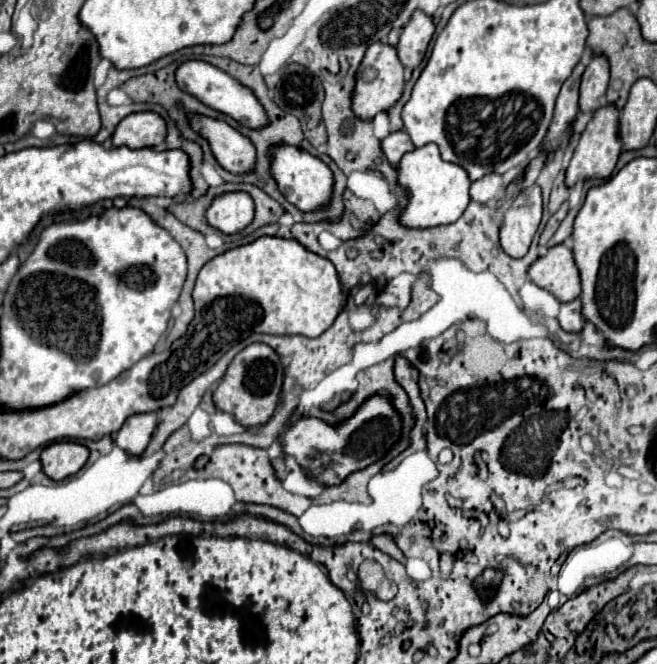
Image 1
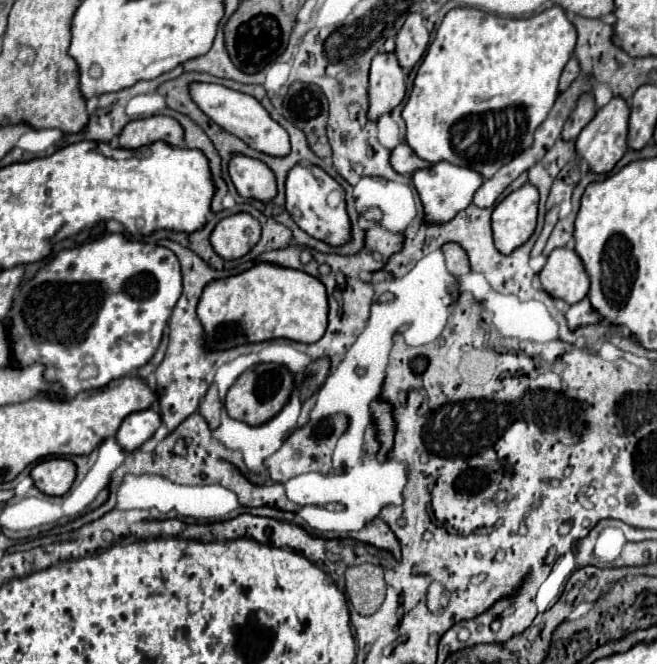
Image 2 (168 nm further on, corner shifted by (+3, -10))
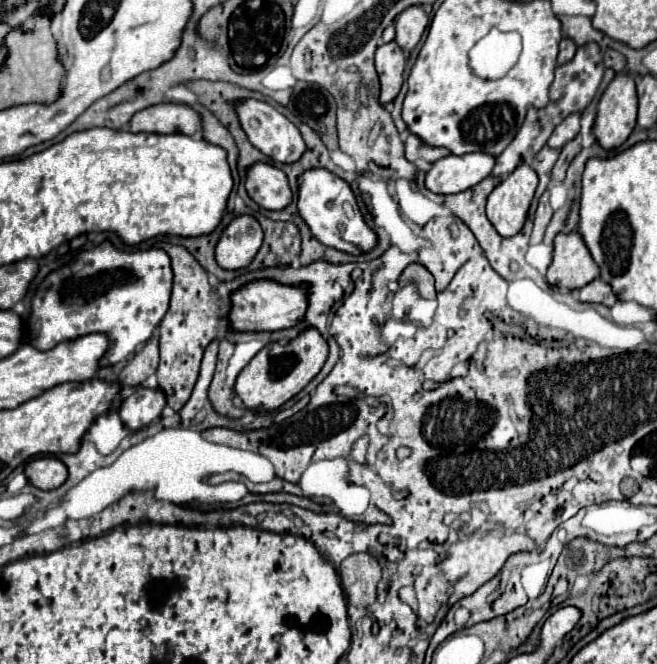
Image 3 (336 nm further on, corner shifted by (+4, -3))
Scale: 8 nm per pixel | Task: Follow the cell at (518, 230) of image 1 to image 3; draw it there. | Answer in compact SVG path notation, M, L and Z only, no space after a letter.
M524 163L490 193L486 215L500 237L512 237L522 231L536 187L538 175Z

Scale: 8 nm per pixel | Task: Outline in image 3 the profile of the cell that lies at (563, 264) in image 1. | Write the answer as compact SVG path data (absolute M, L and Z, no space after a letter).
M578 231L560 233L554 239L554 259L548 267L546 279L550 285L580 289L598 277L596 267L588 247L580 239Z

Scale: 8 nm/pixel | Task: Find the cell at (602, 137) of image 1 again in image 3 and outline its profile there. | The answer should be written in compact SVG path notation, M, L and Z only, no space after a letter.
M618 73L598 103L592 133L606 151L620 147L636 125L636 85L628 73Z

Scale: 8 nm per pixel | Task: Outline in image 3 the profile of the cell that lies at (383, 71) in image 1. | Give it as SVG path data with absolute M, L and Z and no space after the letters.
M392 41L386 45L380 45L376 49L376 71L380 77L380 105L388 105L396 99L402 87L402 75L404 75L406 59L402 55L402 49Z

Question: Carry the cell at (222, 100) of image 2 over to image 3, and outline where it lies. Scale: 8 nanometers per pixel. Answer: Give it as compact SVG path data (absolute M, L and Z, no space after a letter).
M240 99L236 101L236 113L244 133L248 135L250 143L258 147L264 155L278 163L294 163L304 153L304 139L294 123L290 123L282 113L278 113L272 105L258 101L258 99Z

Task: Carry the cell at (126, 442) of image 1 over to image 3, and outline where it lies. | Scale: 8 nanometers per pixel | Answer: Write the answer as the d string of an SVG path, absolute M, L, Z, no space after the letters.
M140 389L122 403L118 413L130 431L140 431L160 417L164 405L166 399L160 389Z

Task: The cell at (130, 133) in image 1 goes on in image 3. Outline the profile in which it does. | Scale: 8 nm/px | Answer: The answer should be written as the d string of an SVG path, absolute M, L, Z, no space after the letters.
M160 103L138 111L130 121L132 133L182 133L196 135L200 131L200 115L188 105Z

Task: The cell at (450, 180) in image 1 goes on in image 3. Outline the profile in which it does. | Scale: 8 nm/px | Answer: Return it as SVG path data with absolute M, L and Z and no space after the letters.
M472 153L472 155L448 155L436 163L432 163L432 169L426 173L424 185L428 191L438 195L454 195L462 193L474 185L478 185L482 179L486 179L494 167L492 155L484 153Z

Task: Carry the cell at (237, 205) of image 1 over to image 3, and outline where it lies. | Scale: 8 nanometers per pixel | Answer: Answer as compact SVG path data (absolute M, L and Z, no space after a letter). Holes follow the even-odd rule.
M240 215L230 221L222 231L216 245L216 261L224 269L246 267L258 253L262 243L262 229L252 215ZM248 227L254 227L254 233L248 233Z

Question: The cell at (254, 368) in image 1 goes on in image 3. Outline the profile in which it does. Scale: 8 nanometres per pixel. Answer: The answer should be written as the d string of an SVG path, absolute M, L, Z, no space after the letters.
M310 327L288 345L268 343L260 353L256 353L256 357L240 371L234 391L240 397L242 405L250 411L276 411L318 375L326 357L328 345L324 337Z

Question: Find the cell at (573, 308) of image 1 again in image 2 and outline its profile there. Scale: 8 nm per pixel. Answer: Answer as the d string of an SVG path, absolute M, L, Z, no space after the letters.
M583 298L577 304L573 304L567 310L565 316L567 316L567 322L569 322L571 330L575 330L577 326L583 326L583 324L597 324L601 320L597 310L593 310L593 306L591 306L591 302L587 298Z

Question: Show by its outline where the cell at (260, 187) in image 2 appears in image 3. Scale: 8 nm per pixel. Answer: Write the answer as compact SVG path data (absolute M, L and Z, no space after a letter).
M258 161L246 169L244 187L250 199L254 199L264 209L284 209L292 199L292 191L288 187L284 171L264 161Z

